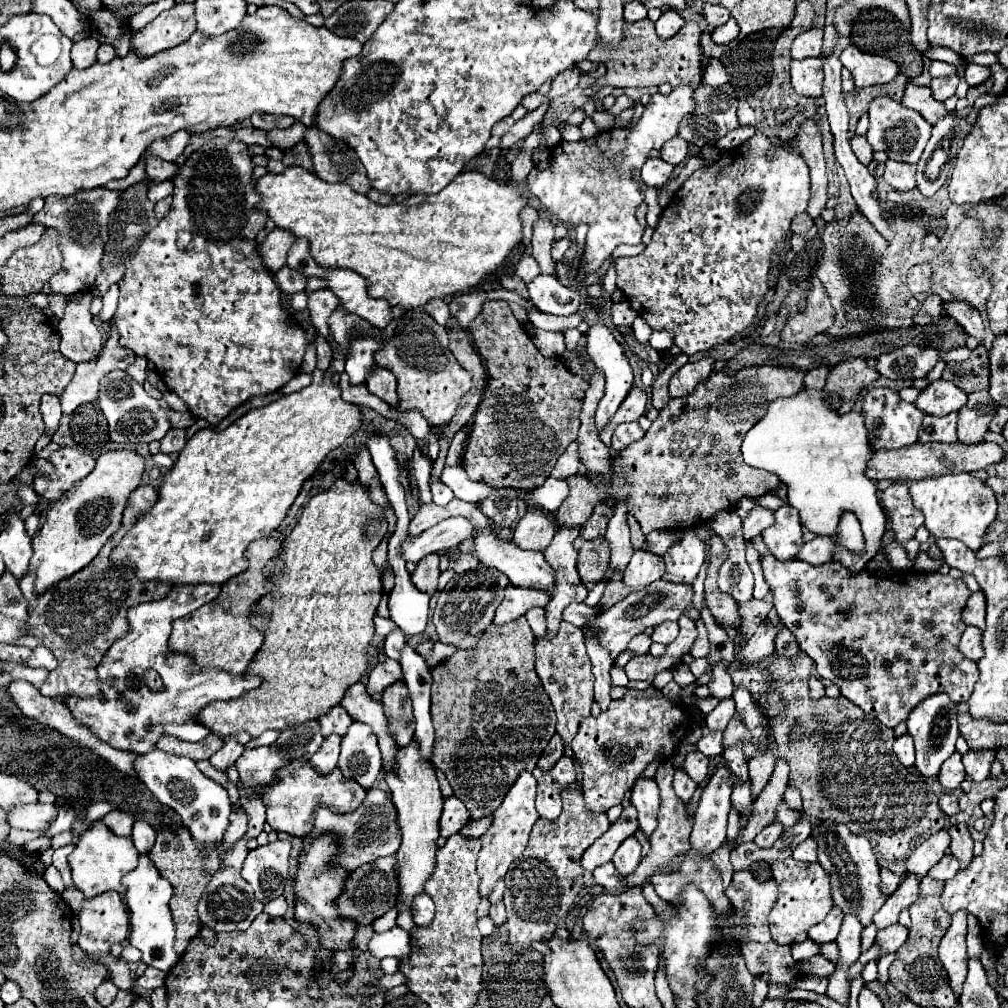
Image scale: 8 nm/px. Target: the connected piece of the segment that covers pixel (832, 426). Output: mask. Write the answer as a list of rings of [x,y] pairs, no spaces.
[[[801,390],[791,398],[777,398],[767,414],[745,434],[741,454],[743,460],[779,476],[789,488],[789,504],[799,510],[803,526],[817,536],[835,534],[839,516],[845,510],[855,512],[867,542],[865,554],[849,554],[837,550],[833,556],[851,572],[861,572],[877,554],[885,532],[885,512],[877,500],[877,482],[865,476],[865,466],[871,454],[867,430],[861,412],[837,414],[825,402],[823,390]]]

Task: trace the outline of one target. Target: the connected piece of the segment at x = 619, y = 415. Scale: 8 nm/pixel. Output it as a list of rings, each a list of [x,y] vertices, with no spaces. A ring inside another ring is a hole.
[[[633,386],[633,388],[629,390],[627,398],[625,398],[625,400],[621,402],[621,406],[617,408],[617,412],[611,416],[609,424],[601,430],[601,434],[599,434],[601,440],[609,446],[609,444],[611,444],[613,430],[615,430],[619,424],[623,424],[623,422],[633,422],[633,420],[637,420],[639,416],[643,416],[643,414],[645,414],[645,406],[647,406],[647,394],[645,394],[645,390]]]

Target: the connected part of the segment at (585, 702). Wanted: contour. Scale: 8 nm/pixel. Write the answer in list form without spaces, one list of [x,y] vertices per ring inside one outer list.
[[[561,622],[555,638],[543,636],[543,638],[537,638],[533,644],[535,670],[555,708],[557,732],[565,744],[569,744],[573,740],[579,720],[591,712],[591,702],[593,702],[593,672],[591,672],[593,666],[587,656],[583,640],[585,640],[585,636],[583,636],[581,628],[577,628],[569,622]]]

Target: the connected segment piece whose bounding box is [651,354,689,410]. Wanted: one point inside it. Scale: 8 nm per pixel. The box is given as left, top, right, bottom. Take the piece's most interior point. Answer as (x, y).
(660, 398)

